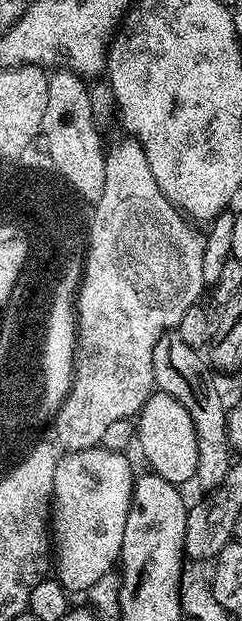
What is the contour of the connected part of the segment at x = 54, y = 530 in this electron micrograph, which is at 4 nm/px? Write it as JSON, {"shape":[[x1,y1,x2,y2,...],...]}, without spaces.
{"shape":[[100,446,65,453,56,463,51,497,54,509,50,514,50,538,54,543,54,576,69,592,96,586,119,563,122,532,126,532,126,516,132,503,134,473,127,457]]}

